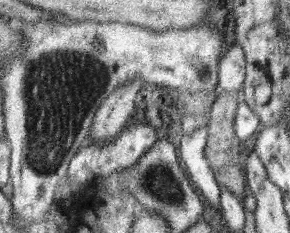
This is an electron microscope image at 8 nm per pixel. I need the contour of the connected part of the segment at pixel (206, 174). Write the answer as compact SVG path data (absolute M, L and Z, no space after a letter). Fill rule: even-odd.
M207 127L198 128L191 134L185 134L180 143L180 158L198 194L208 200L208 206L217 207L220 205L221 188L205 157L206 143Z

